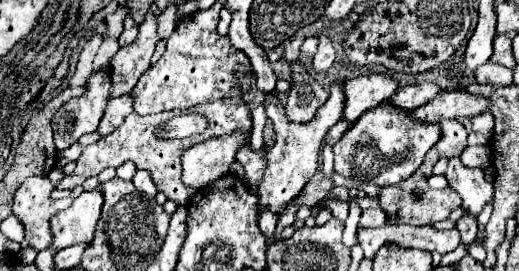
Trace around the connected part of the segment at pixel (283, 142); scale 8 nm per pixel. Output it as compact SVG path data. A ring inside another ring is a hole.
M333 82L329 86L329 98L327 102L317 110L317 116L313 116L313 120L309 124L293 124L287 120L283 104L277 100L275 94L267 96L267 116L273 122L275 128L275 144L273 148L267 152L267 170L265 176L259 184L259 204L263 208L269 208L271 212L281 212L283 206L287 206L301 190L303 186L311 180L311 176L317 170L317 158L319 158L319 148L321 142L327 134L327 130L341 120L341 112L345 108L345 94L343 94L343 82Z

